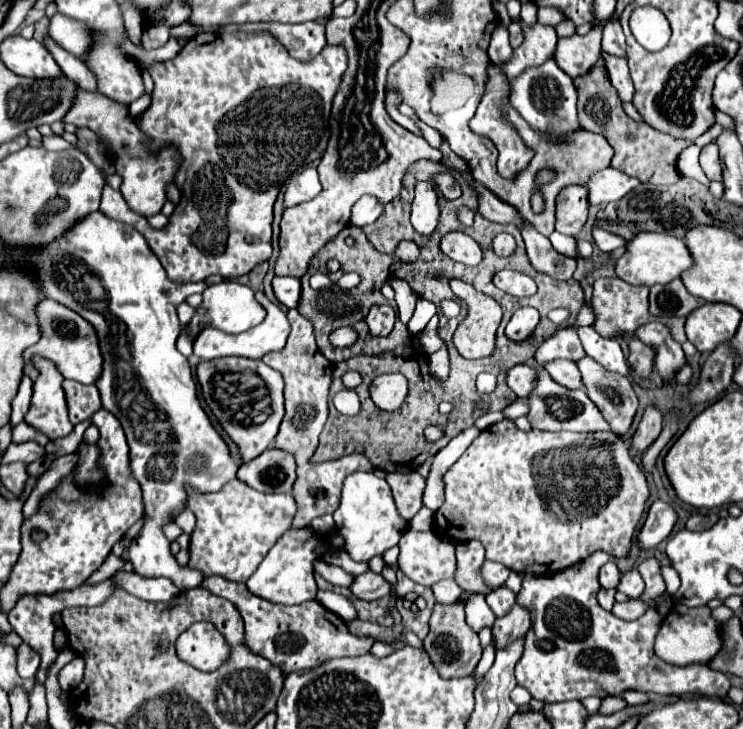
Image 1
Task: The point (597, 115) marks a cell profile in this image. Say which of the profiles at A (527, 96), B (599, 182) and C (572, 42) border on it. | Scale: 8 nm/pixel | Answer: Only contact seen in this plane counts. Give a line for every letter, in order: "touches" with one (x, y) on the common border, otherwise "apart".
A: touches (576, 104)
B: touches (625, 173)
C: touches (588, 70)

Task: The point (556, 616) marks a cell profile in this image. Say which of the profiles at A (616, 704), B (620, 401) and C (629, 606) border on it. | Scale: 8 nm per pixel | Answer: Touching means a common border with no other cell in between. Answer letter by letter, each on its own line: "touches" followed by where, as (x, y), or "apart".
A: touches (610, 695)
B: touches (571, 565)
C: touches (628, 620)

